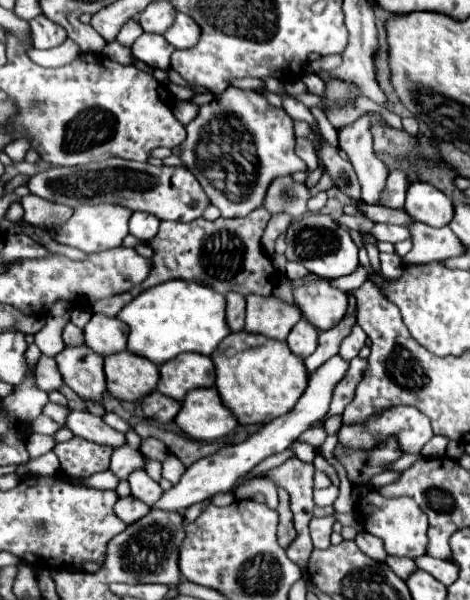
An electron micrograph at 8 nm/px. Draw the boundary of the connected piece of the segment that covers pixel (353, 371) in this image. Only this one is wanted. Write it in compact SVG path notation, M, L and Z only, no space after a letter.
M355 357L355 359L349 363L347 375L335 385L329 413L327 413L323 419L319 419L313 427L321 427L321 425L323 425L329 417L333 417L333 415L343 415L343 409L351 403L351 399L353 399L353 395L355 395L355 387L357 387L357 383L359 383L359 375L363 375L363 367L367 367L367 361L365 361L365 359L359 359L359 357Z

